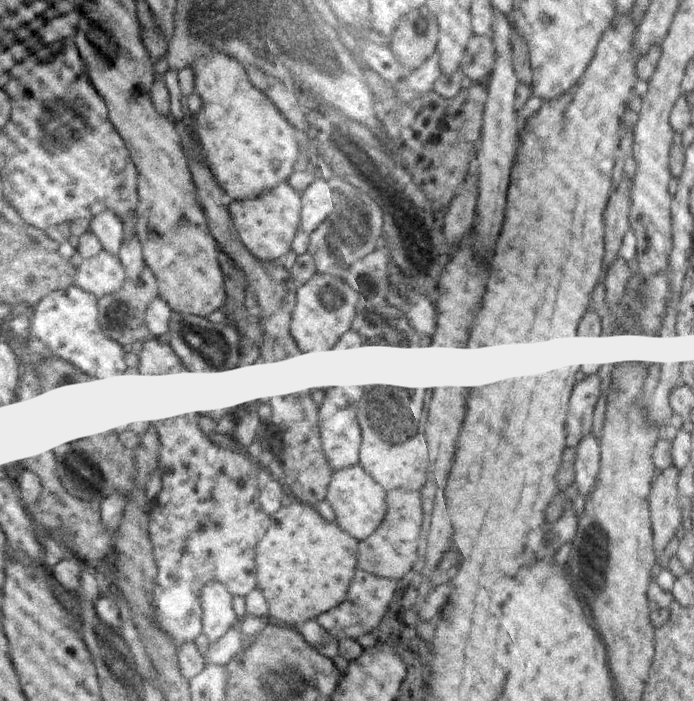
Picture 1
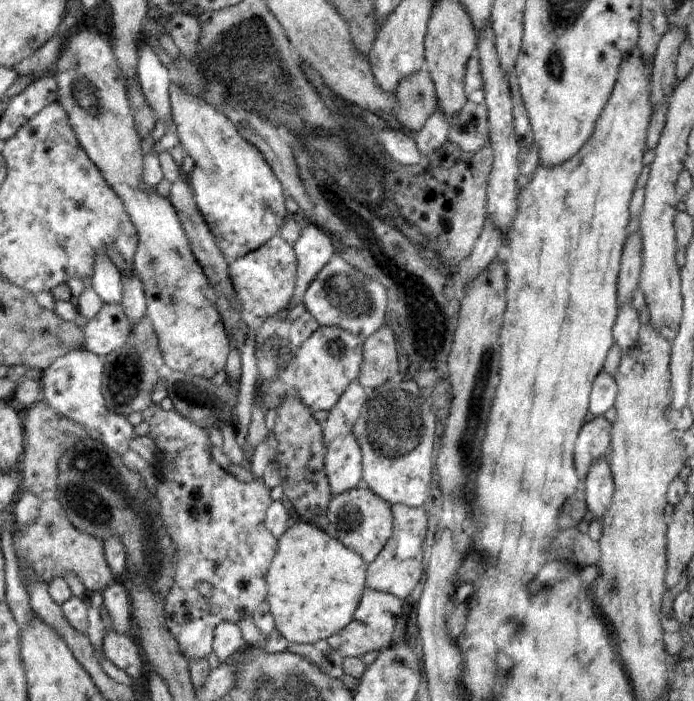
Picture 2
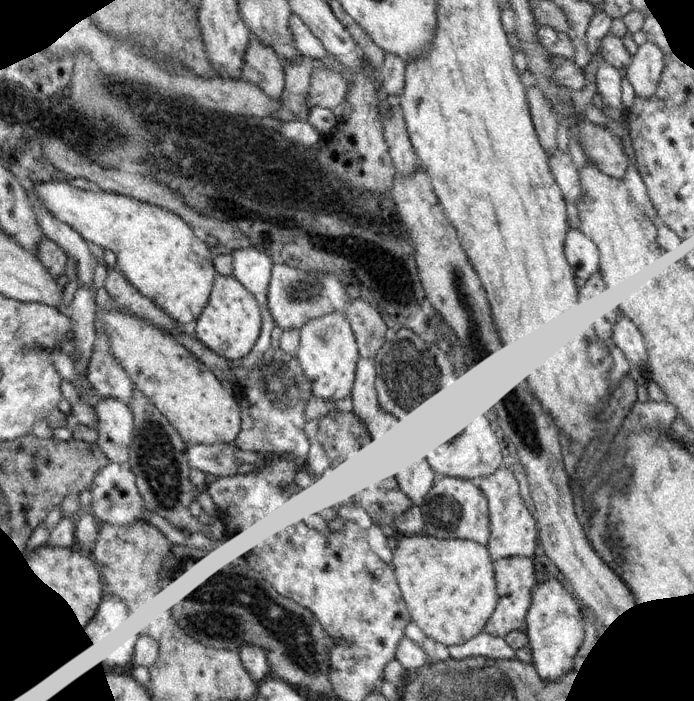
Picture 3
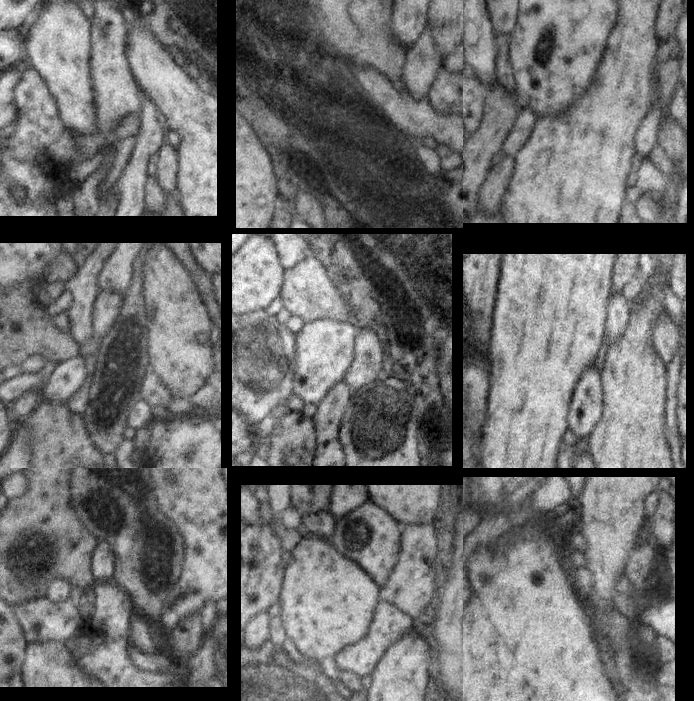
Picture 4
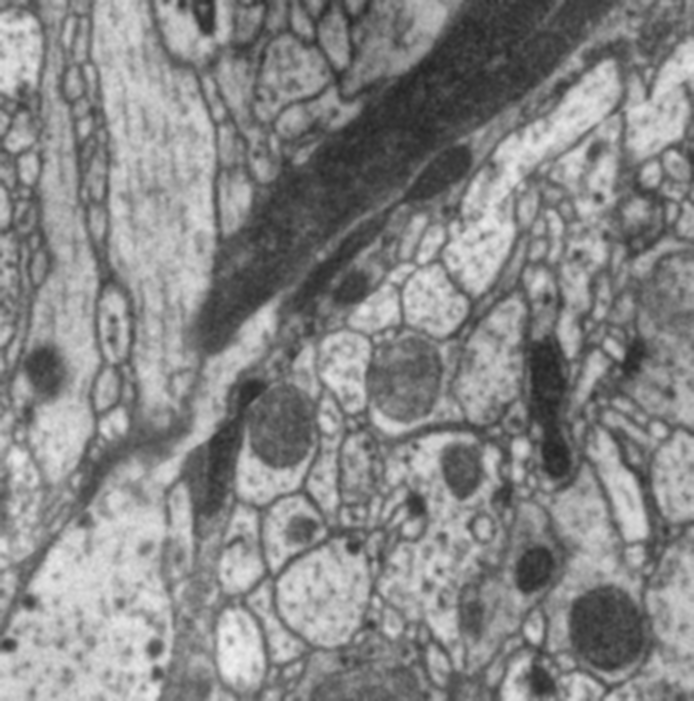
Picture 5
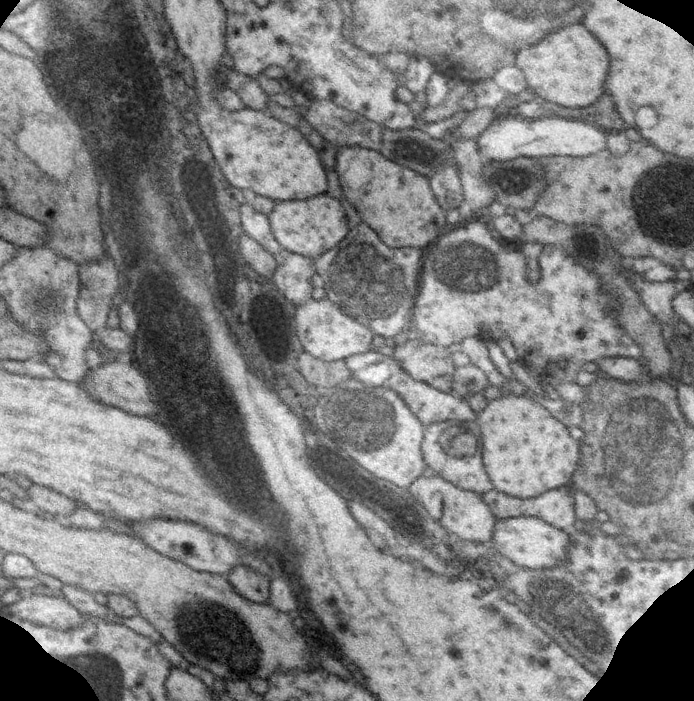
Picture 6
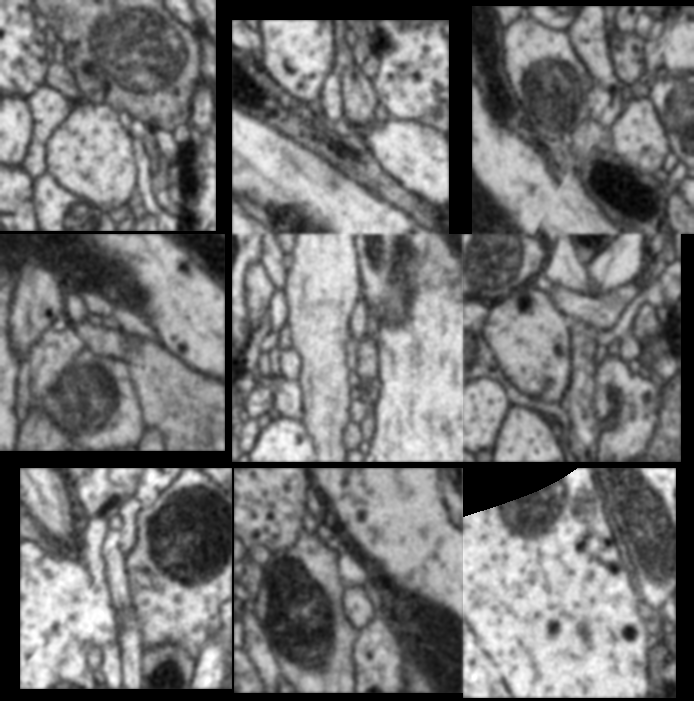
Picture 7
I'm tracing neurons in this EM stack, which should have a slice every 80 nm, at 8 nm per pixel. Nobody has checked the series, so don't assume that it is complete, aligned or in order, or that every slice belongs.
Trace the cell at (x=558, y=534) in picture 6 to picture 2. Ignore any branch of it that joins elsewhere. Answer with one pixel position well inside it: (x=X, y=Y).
(x=387, y=690)

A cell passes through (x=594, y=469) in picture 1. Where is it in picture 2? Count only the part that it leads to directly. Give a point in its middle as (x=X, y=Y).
(x=599, y=484)

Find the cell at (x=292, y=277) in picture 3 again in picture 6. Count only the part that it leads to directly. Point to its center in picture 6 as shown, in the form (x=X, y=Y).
(x=294, y=273)

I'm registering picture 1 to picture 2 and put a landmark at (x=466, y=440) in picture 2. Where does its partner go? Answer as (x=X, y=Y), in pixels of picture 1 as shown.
(x=454, y=402)

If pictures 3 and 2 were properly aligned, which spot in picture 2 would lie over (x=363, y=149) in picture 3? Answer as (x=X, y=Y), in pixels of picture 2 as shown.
(x=463, y=203)

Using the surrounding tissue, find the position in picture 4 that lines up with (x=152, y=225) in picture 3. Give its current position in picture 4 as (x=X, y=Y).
(x=246, y=152)

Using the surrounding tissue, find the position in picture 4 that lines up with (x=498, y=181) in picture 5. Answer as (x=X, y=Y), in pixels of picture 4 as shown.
(x=240, y=163)

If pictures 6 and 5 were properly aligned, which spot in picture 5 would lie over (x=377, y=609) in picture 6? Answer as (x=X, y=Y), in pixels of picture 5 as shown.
(x=116, y=525)

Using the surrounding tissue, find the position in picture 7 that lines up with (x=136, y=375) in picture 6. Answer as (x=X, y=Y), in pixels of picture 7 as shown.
(x=51, y=281)

